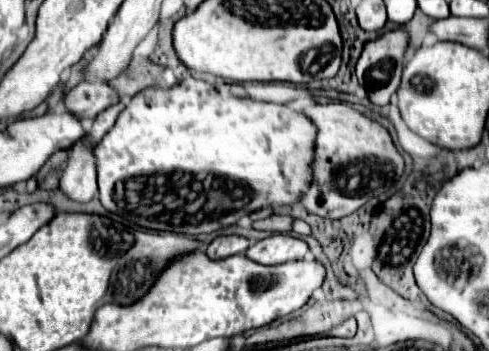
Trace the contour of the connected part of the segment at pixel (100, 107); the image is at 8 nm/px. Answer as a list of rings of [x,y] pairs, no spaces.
[[[77,84],[65,98],[65,108],[73,110],[81,120],[93,120],[97,114],[119,102],[119,94],[109,84]]]

